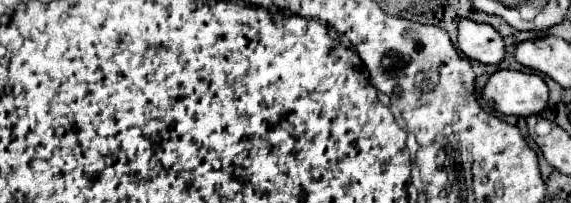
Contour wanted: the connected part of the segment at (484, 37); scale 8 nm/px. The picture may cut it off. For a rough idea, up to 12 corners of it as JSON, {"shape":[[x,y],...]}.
{"shape":[[461,18],[457,46],[483,64],[499,64],[503,38],[489,26]]}

